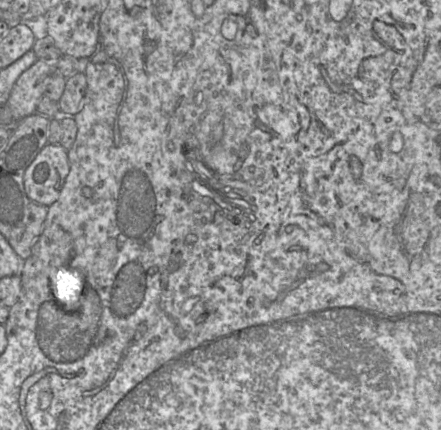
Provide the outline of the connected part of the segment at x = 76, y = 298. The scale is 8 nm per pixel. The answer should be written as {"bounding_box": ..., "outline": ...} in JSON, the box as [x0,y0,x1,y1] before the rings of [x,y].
{"bounding_box":[50,268,85,312],"outline":[[[60,268],[50,278],[50,288],[56,302],[65,312],[76,312],[81,305],[85,279],[76,269]]]}

